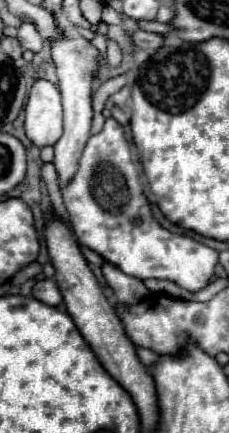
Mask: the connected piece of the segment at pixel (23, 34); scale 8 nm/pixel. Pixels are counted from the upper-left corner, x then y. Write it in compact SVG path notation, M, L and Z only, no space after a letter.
M23 23L19 27L17 39L19 39L19 43L21 43L23 49L29 49L33 53L39 53L41 47L43 47L43 39L41 39L41 35L37 33L37 29L31 23Z

